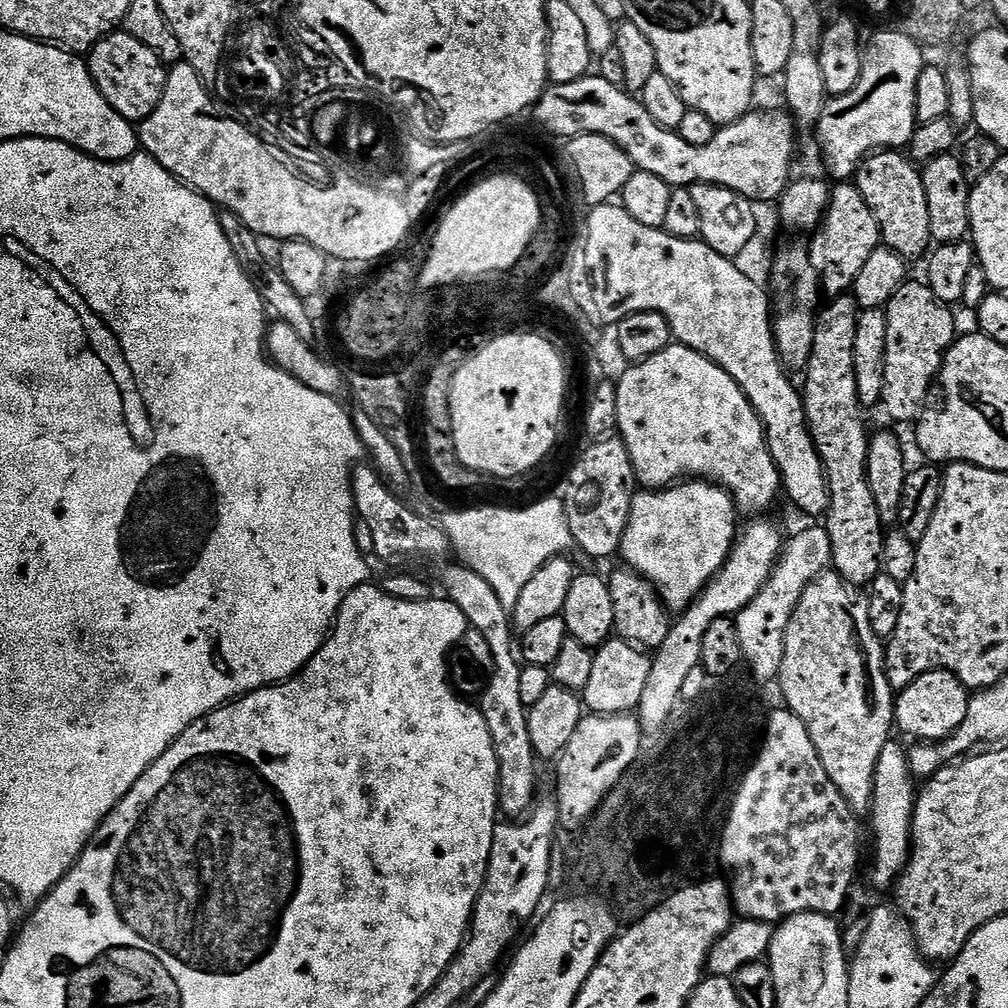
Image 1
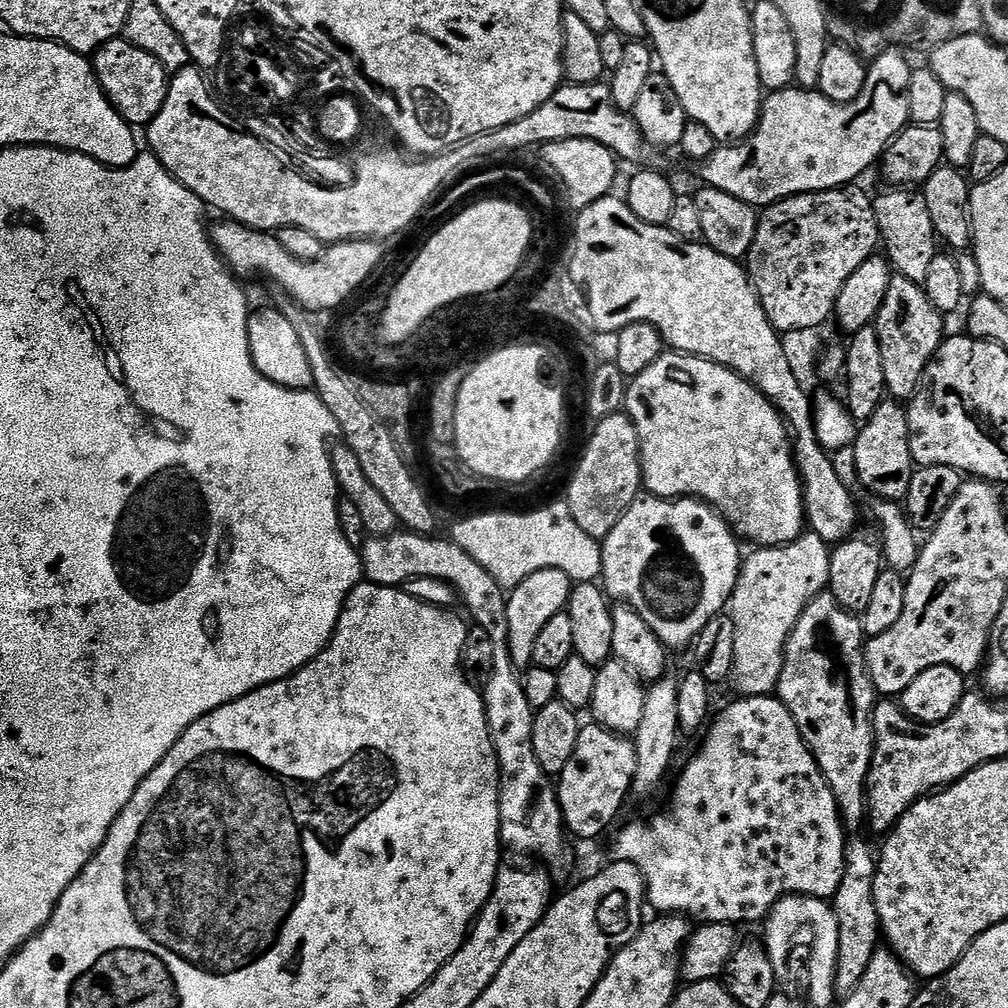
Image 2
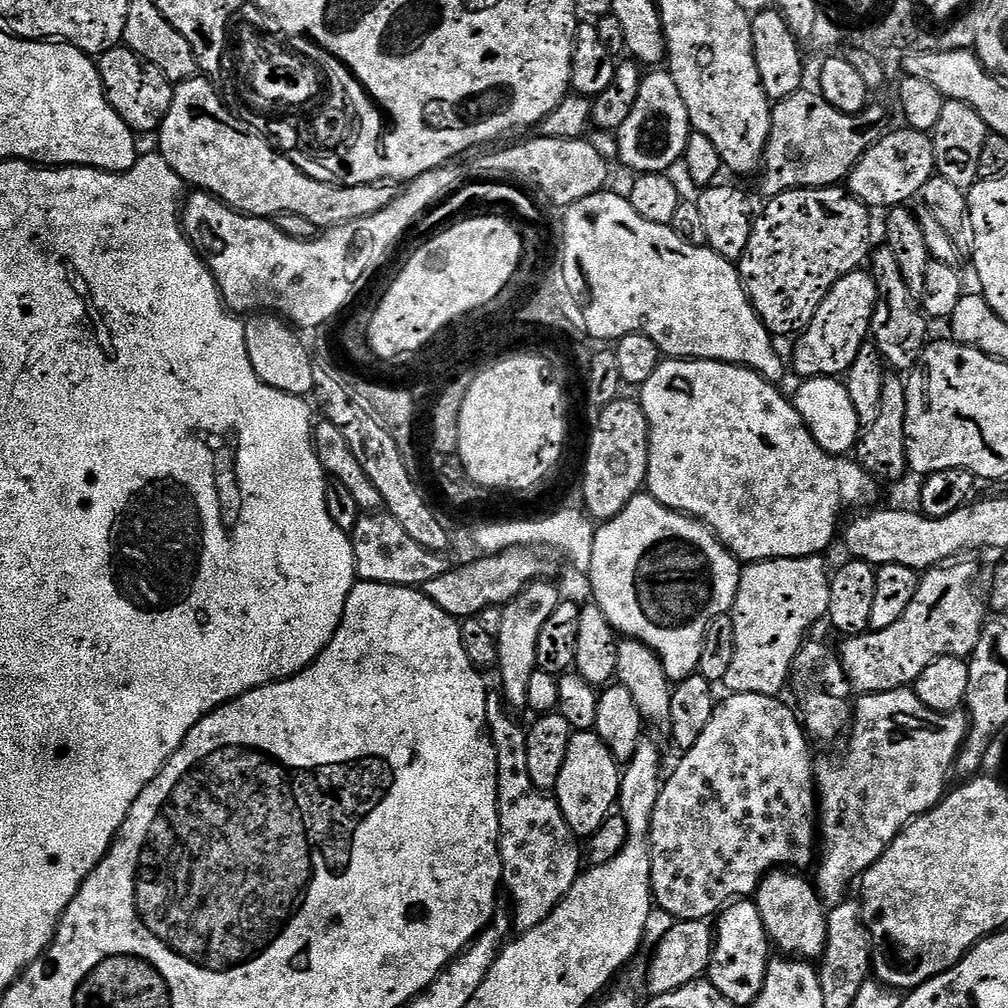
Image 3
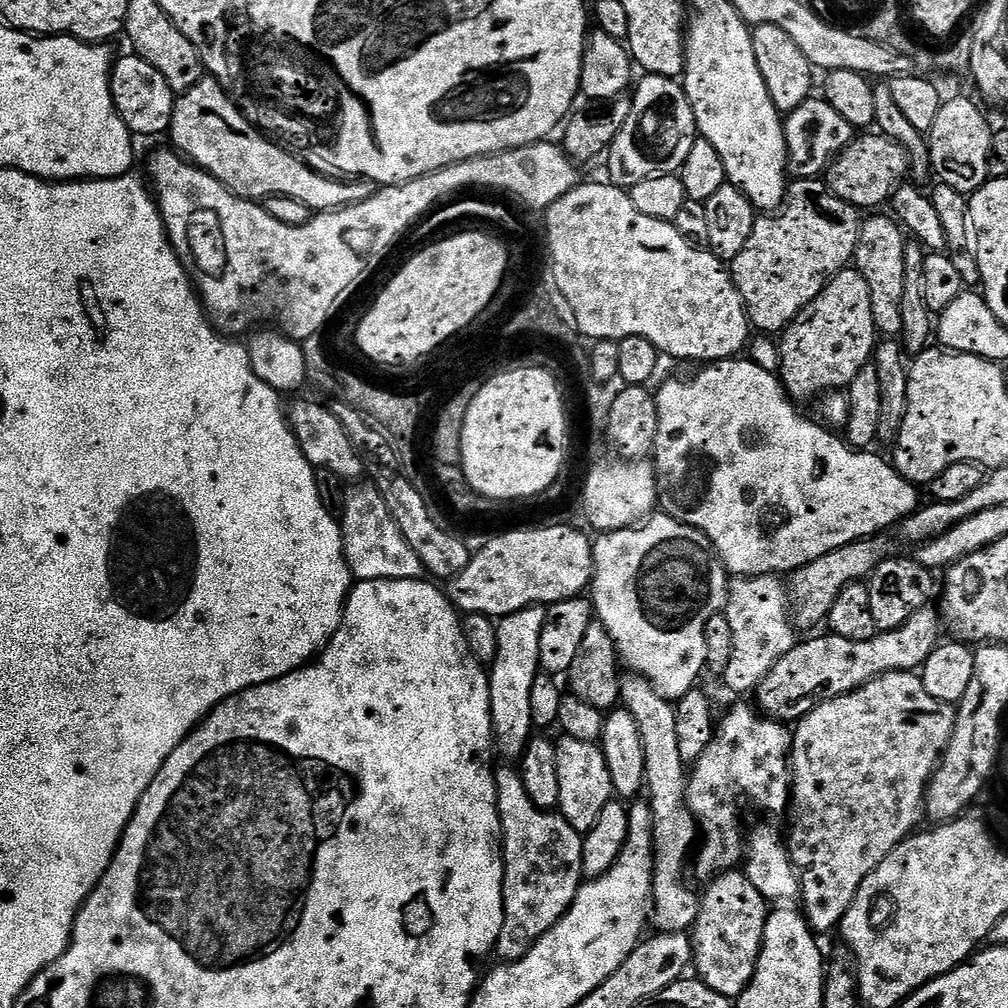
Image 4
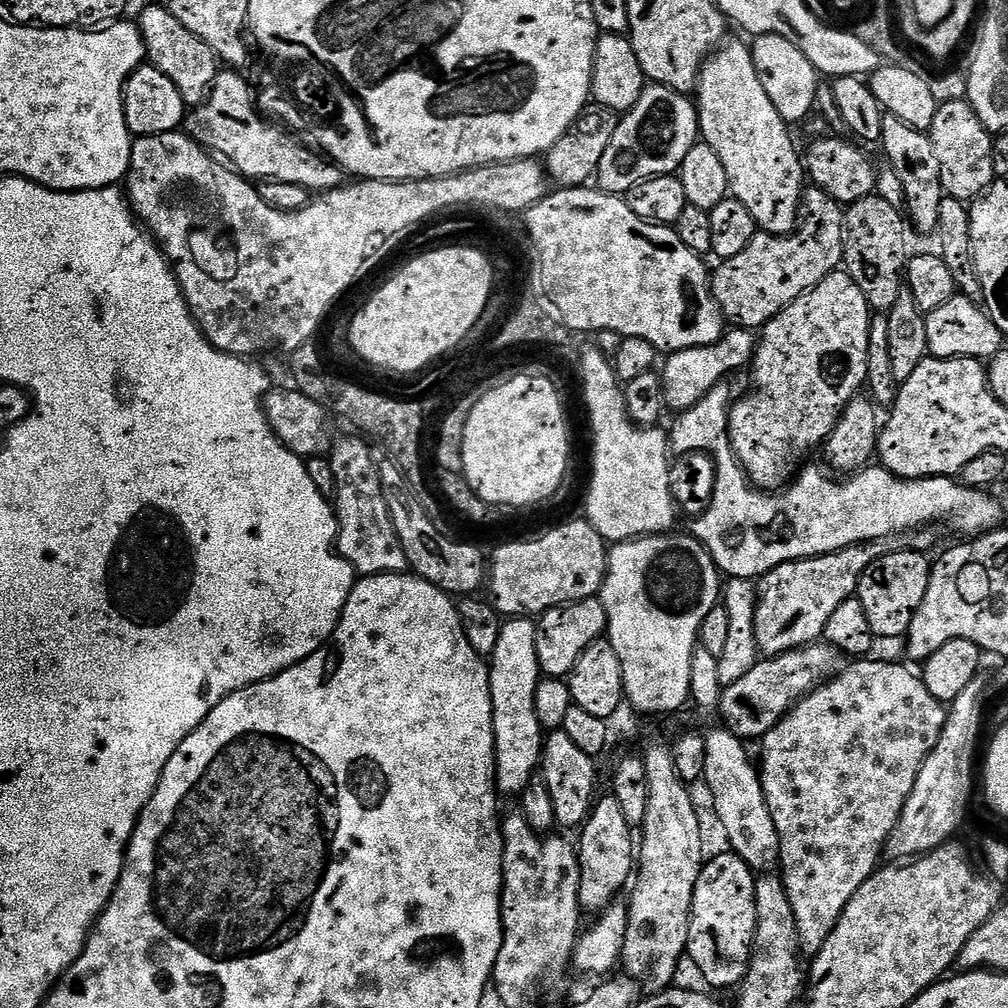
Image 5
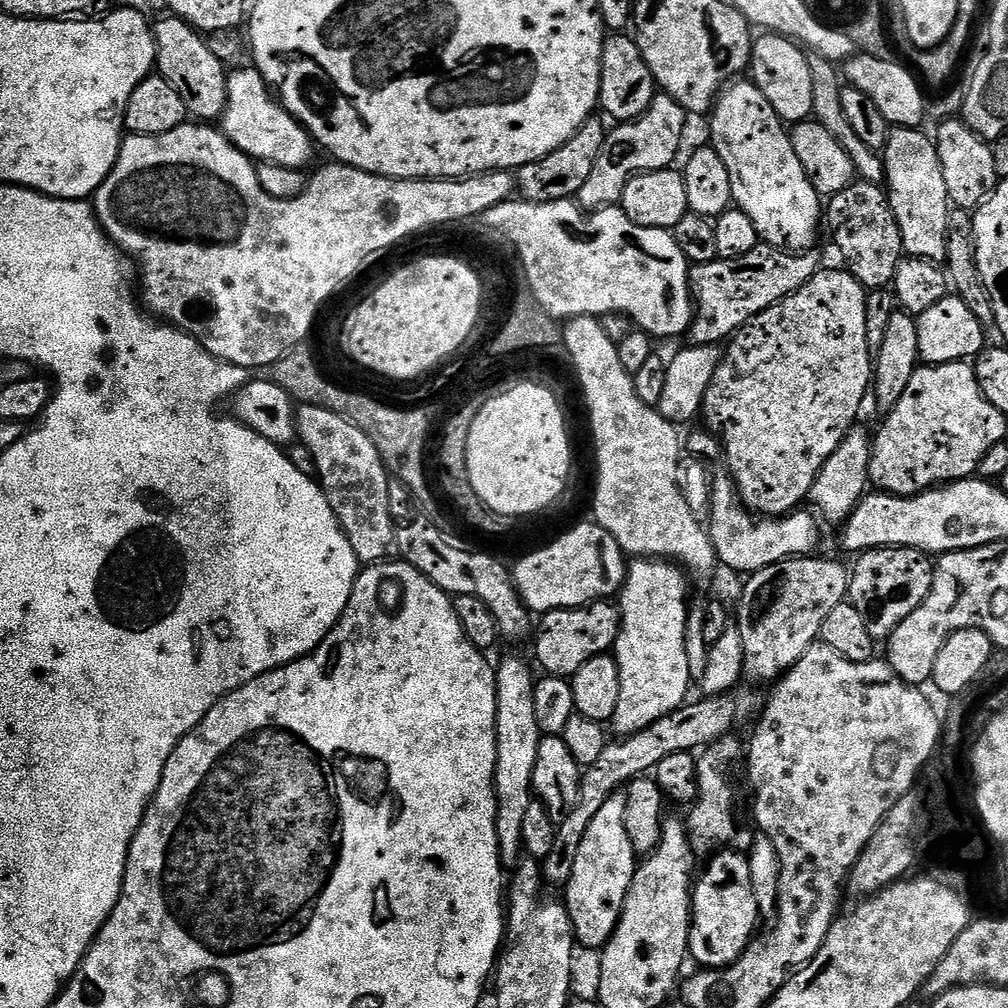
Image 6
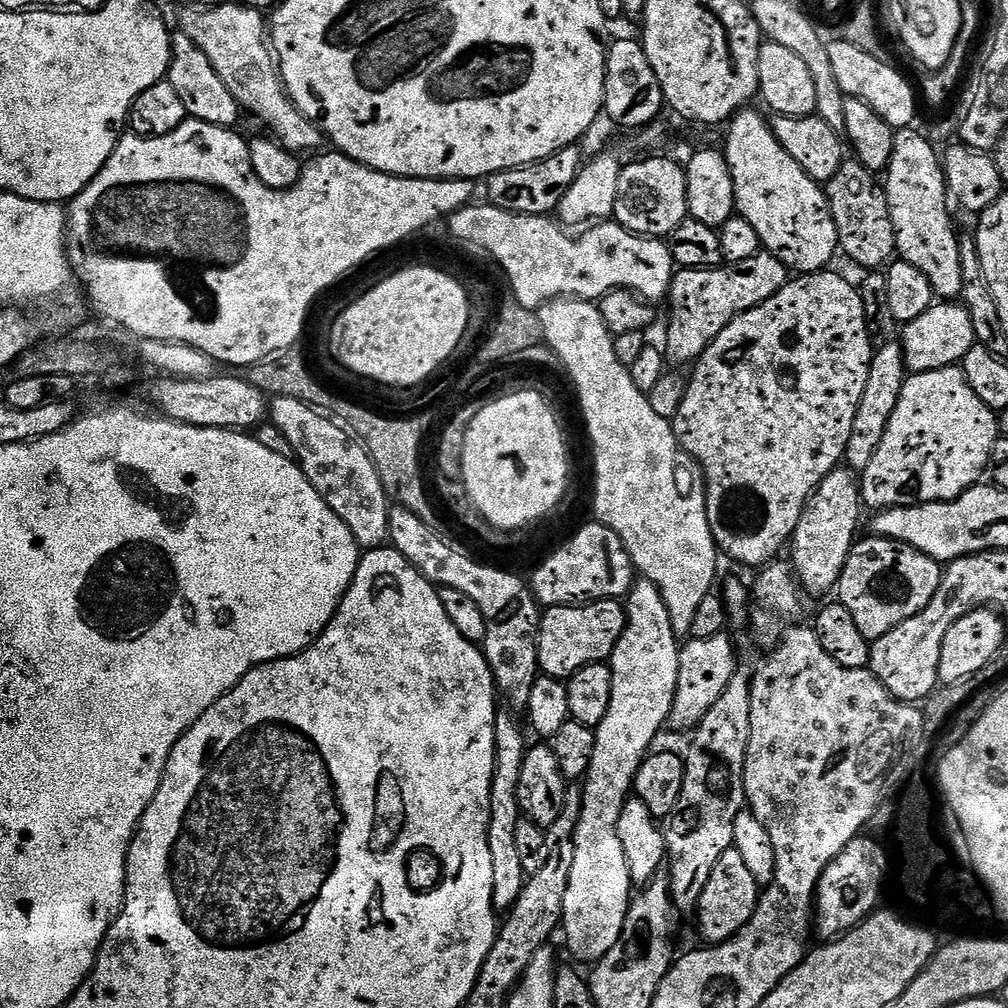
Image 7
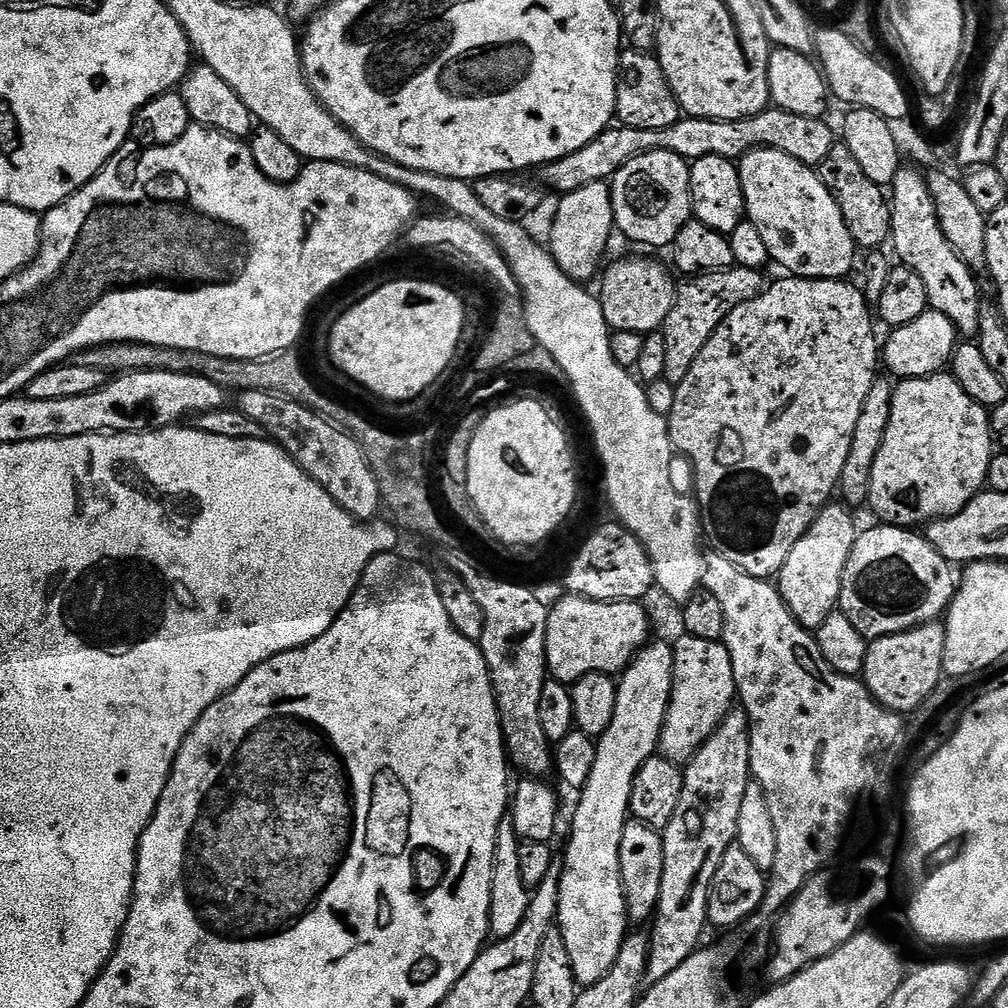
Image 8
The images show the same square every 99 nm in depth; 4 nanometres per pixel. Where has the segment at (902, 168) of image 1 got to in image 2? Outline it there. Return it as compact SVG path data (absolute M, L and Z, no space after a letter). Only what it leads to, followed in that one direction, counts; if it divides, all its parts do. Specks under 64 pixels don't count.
M892 186L872 201L874 218L878 222L880 244L883 255L892 265L895 275L905 276L910 282L923 285L926 282L928 267L938 255L938 237L934 222L930 218L930 209L926 206L923 191L908 186Z

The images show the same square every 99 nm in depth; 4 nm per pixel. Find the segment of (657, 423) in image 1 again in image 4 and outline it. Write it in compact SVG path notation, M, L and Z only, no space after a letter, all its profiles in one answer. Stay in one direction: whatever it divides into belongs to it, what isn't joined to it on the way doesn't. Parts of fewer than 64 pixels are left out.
M733 358L731 360L718 360L701 367L697 376L689 380L668 380L661 386L660 392L655 393L656 405L658 406L658 434L656 435L656 446L654 449L654 467L661 489L672 488L676 484L676 476L688 476L695 470L696 464L692 459L695 456L705 456L704 464L708 467L708 489L704 497L697 502L693 508L687 508L680 500L672 496L661 495L658 500L663 515L672 516L675 520L681 520L684 524L696 528L702 535L712 543L724 567L728 569L733 577L742 576L774 576L777 574L791 574L802 566L838 550L855 540L867 540L877 534L884 534L888 527L899 525L901 520L912 515L917 508L921 507L921 489L906 479L902 473L897 472L891 463L888 464L880 456L875 456L872 450L857 450L851 444L840 440L835 436L835 431L829 430L823 423L815 419L807 420L799 412L797 405L791 396L784 391L780 377L775 372L767 372L760 365L756 365L749 358Z

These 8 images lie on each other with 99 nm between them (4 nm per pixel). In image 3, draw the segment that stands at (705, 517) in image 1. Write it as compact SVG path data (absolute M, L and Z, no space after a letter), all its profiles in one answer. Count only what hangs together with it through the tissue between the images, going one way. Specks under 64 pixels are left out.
M641 494L632 499L613 520L603 521L603 523L596 528L594 558L590 558L590 566L586 573L586 579L592 583L591 599L602 610L602 614L606 614L606 618L610 618L612 627L616 629L617 633L619 633L621 637L637 640L648 646L662 662L669 681L679 682L687 678L687 676L697 675L700 659L702 658L702 642L704 641L706 630L719 616L731 613L732 603L738 594L738 582L740 581L741 571L741 561L737 560L736 557L717 540L715 534L712 533L711 528L709 528L707 524L702 523L700 520L695 520L693 516L686 516L682 512L675 512L666 506L662 506L653 496Z

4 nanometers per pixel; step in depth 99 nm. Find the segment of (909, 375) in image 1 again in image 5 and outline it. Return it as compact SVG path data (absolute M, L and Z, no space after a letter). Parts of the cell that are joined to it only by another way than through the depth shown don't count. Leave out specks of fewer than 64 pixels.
M873 194L847 205L844 214L843 267L858 290L862 290L873 313L887 314L898 299L900 289L905 287L910 255L908 232L910 228L905 213L890 206L886 198Z

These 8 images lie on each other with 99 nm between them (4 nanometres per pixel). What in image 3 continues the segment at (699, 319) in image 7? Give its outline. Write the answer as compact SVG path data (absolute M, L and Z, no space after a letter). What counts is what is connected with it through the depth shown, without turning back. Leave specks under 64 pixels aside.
M844 186L795 188L771 197L767 203L752 221L750 242L746 242L746 250L738 261L740 280L758 318L772 336L795 337L808 327L818 306L822 306L826 294L830 294L835 284L846 278L846 274L865 267L873 247L873 213Z

